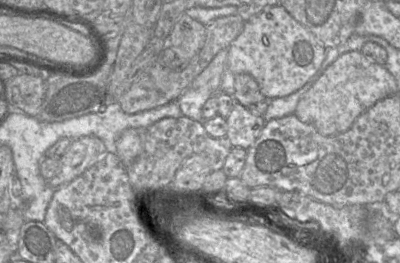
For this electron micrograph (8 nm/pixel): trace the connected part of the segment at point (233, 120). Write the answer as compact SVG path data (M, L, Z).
M236 102L226 118L227 134L233 147L248 149L259 137L266 122L262 115L255 115Z

